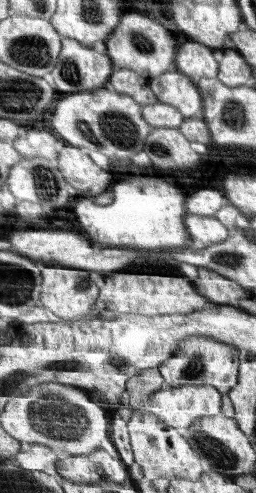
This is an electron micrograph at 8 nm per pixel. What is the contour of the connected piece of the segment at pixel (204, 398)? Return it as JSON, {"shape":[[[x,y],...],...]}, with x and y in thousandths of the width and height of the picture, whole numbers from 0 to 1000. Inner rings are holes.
{"shape":[[[828,781],[641,783],[555,832],[609,840],[633,856],[707,874],[777,852],[867,840],[867,797]]]}

